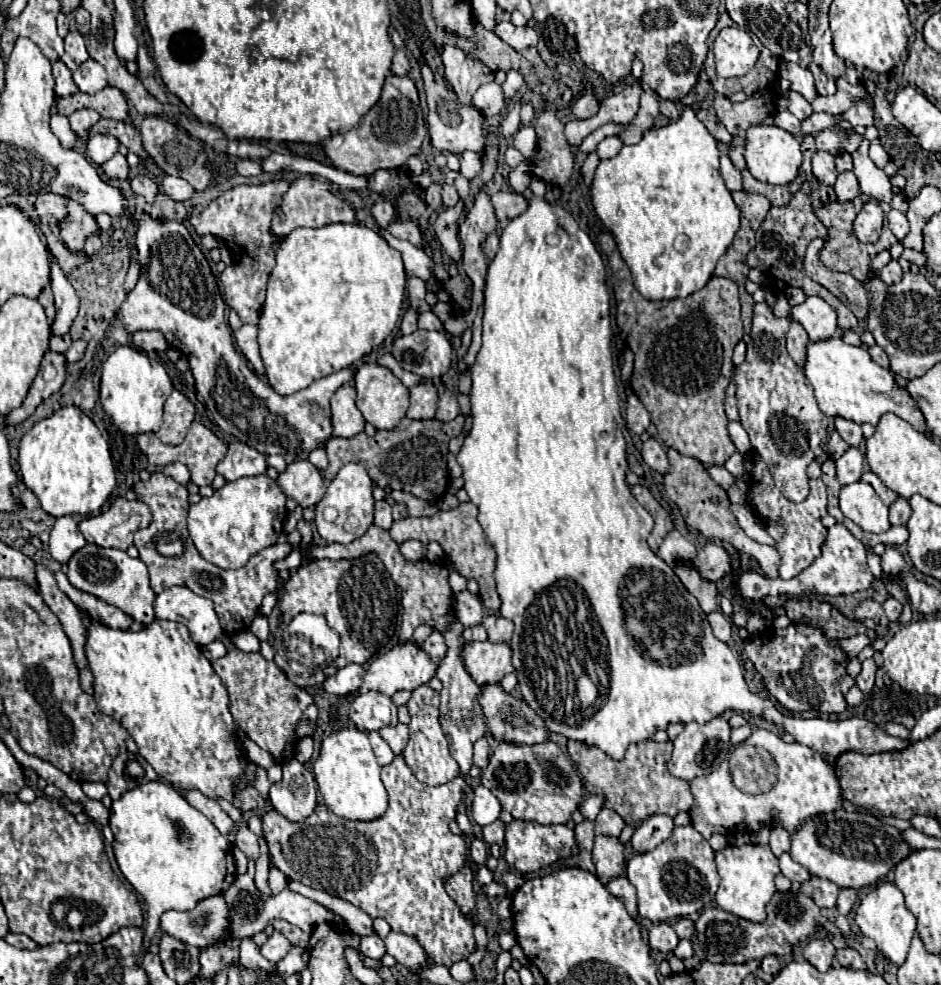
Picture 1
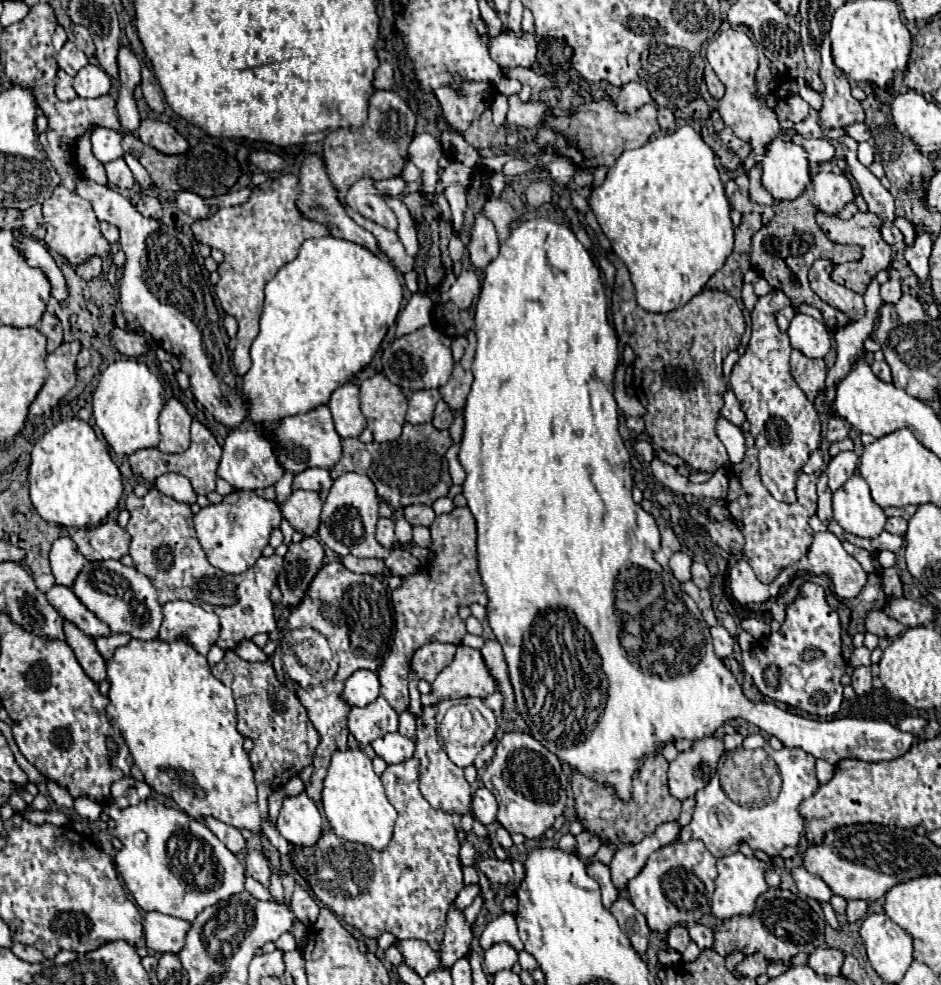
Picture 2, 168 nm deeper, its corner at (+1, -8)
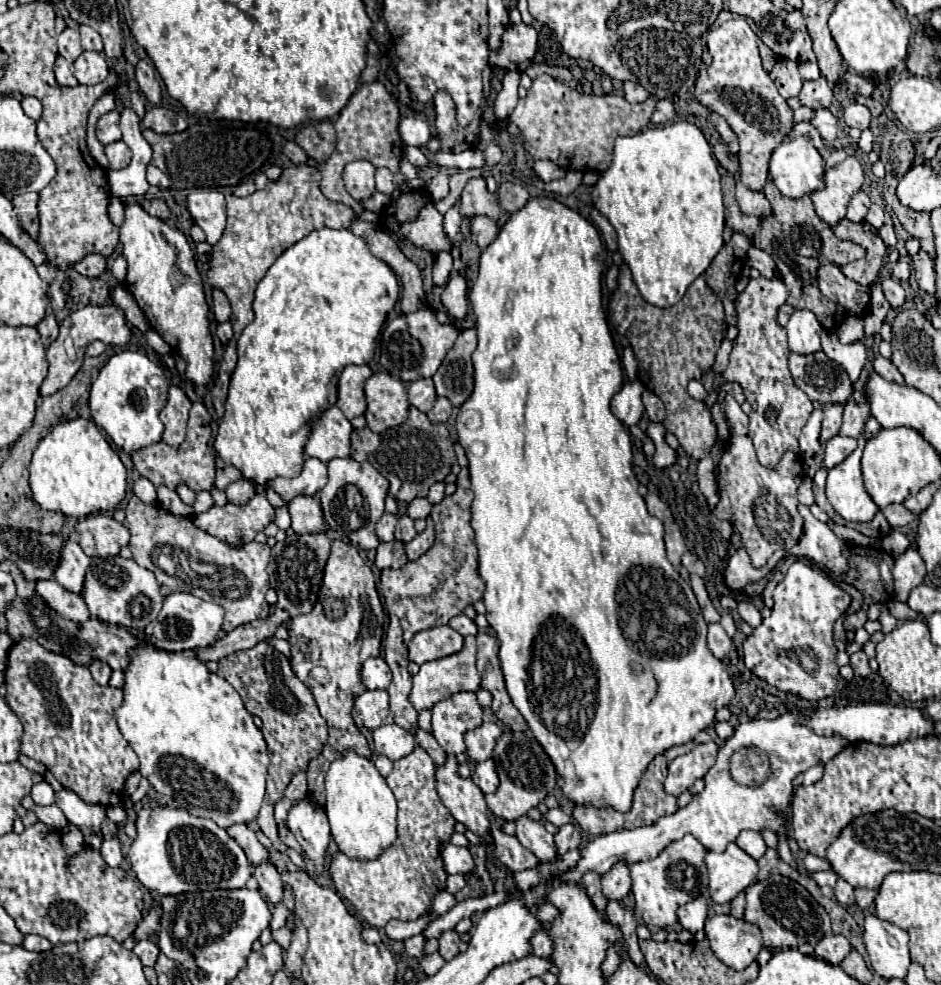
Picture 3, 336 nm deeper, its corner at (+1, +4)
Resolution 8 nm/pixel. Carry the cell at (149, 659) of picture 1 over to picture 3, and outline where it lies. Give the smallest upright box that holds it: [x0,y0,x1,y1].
[116,648,270,828]

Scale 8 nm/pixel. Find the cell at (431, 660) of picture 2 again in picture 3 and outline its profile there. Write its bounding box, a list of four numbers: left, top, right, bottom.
[408,626,464,666]

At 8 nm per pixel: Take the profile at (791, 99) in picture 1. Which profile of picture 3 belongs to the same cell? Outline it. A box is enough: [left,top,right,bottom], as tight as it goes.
[788,78,832,109]

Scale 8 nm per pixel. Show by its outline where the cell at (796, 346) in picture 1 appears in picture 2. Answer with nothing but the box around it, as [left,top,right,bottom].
[792,348,826,400]

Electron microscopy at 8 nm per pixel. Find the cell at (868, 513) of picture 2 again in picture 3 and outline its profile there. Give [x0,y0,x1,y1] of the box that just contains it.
[826,433,878,522]

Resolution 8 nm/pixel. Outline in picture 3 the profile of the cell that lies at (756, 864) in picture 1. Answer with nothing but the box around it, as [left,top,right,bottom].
[704,842,758,904]

